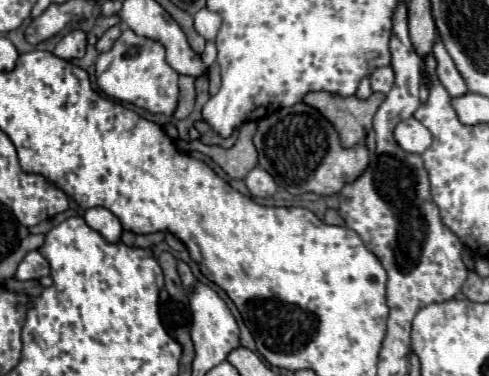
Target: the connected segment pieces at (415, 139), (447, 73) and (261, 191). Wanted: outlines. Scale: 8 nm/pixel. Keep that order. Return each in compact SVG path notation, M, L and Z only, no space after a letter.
M410 117L406 121L400 121L396 125L394 135L396 135L398 145L408 153L418 153L420 155L430 147L430 131L420 121L416 121L414 117Z
M434 43L432 53L434 53L436 61L438 61L438 69L436 69L438 79L440 79L440 83L448 89L448 93L450 93L452 97L462 97L462 95L466 95L466 93L468 93L466 81L464 81L462 75L458 73L458 69L456 69L452 57L448 55L448 51L444 49L444 45L442 45L442 43Z
M254 167L244 181L252 197L272 197L276 193L276 183L272 175L268 175L268 171L264 171L262 167Z

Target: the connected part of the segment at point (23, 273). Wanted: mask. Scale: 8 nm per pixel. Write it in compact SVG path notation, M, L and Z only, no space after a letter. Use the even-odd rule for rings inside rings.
M30 251L22 263L18 265L14 279L18 281L28 281L28 279L42 279L44 275L50 275L50 267L48 261L38 253L38 251Z

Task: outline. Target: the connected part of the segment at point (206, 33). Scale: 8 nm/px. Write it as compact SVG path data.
M200 9L194 15L194 27L196 27L196 31L200 31L200 35L206 41L214 41L216 39L220 23L222 23L222 17L218 13L210 11L210 9Z

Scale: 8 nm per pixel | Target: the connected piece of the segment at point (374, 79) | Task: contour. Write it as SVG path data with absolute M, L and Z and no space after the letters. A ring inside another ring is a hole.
M390 65L386 67L380 67L376 69L372 75L370 75L370 83L372 83L372 91L378 91L378 93L388 93L392 83L394 83L394 71Z

